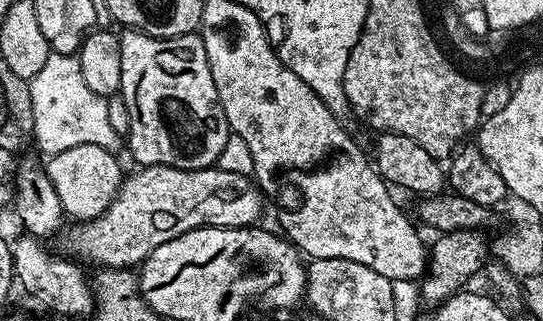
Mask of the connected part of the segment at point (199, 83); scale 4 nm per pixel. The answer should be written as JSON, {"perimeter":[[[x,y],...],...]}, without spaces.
{"perimeter":[[[125,29],[120,32],[120,36],[121,56],[123,57],[123,77],[121,78],[119,99],[125,102],[125,111],[129,114],[129,139],[127,135],[127,147],[129,143],[129,151],[133,154],[134,161],[141,167],[167,165],[168,167],[187,169],[188,171],[214,166],[219,156],[223,153],[223,145],[227,145],[231,132],[227,117],[223,113],[223,105],[217,96],[215,81],[211,77],[211,65],[207,65],[207,49],[203,49],[203,41],[201,40],[200,34],[180,35],[174,39],[160,39],[159,37],[151,37],[142,31]]]}

